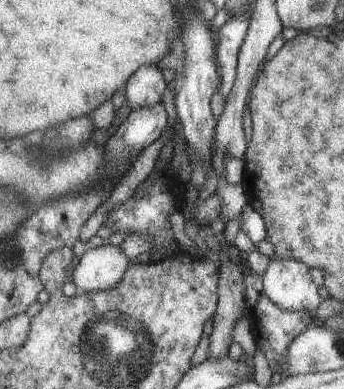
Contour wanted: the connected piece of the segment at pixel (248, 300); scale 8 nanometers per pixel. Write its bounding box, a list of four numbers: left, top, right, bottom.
[243,271,314,372]

